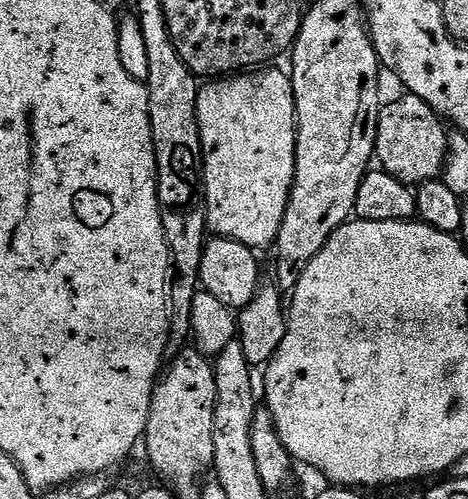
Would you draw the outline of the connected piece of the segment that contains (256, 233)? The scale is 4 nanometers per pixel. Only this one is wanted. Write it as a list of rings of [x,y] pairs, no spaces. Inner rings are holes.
[[[275,68],[210,80],[198,88],[196,97],[206,230],[216,238],[233,238],[254,251],[276,242],[294,181],[293,80]]]

